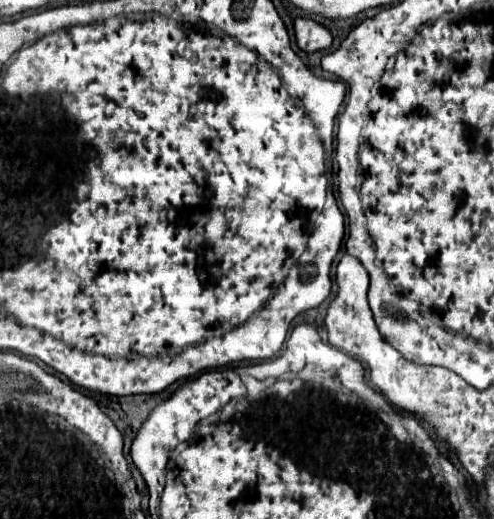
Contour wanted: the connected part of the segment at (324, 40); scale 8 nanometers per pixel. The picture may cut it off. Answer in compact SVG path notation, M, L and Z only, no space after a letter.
M309 17L295 19L295 37L297 37L299 49L303 49L303 51L327 49L333 43L331 31L325 25L321 25Z

